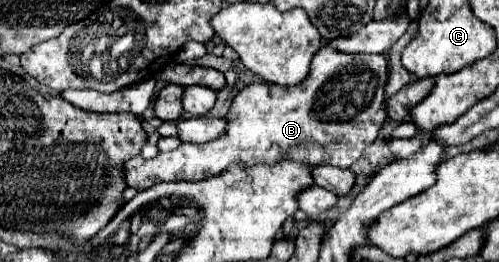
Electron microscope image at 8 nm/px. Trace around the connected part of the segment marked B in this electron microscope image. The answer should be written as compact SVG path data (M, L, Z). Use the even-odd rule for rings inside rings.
M329 43L327 45L321 45L321 49L315 53L313 61L311 61L311 71L307 75L307 79L299 85L299 87L275 87L271 83L251 83L247 85L245 89L241 89L237 93L237 97L233 99L233 105L229 109L229 115L227 115L227 135L223 139L215 139L215 141L209 141L209 143L203 143L203 145L197 145L197 143L181 143L175 151L169 151L169 153L159 153L157 157L153 159L143 159L143 157L135 157L135 159L129 159L127 161L127 167L125 167L125 175L127 175L127 185L129 187L135 187L135 189L147 189L155 183L161 183L161 181L201 181L201 179L209 179L213 175L219 175L223 171L227 171L229 165L241 165L241 167L253 167L253 165L259 165L259 163L267 163L267 165L273 165L273 163L281 163L283 159L291 159L297 161L297 163L309 163L309 165L335 165L335 167L341 167L341 169L349 169L359 157L361 153L365 151L367 145L371 145L383 123L387 121L387 115L385 115L385 85L389 81L389 65L387 65L387 59L385 55L351 55L351 53L343 53L343 51L337 51L335 47L331 47Z

